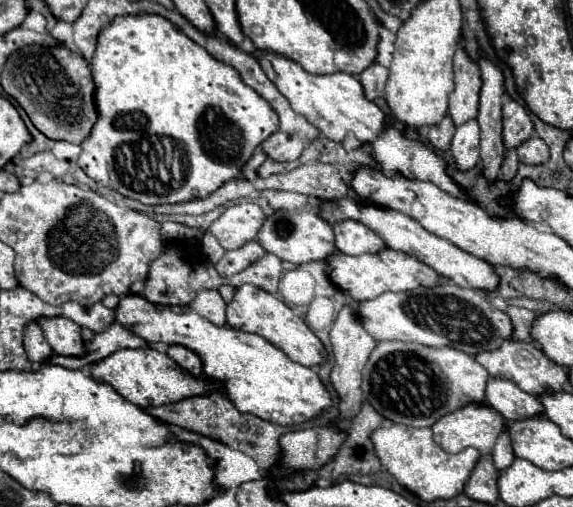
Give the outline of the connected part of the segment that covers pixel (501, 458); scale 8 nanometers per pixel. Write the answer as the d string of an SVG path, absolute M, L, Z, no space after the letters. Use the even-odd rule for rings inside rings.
M506 427L502 429L502 433L496 439L496 445L492 449L492 457L494 457L494 465L498 469L506 469L514 461L514 453L512 453L512 445L510 445L510 435L508 435Z

